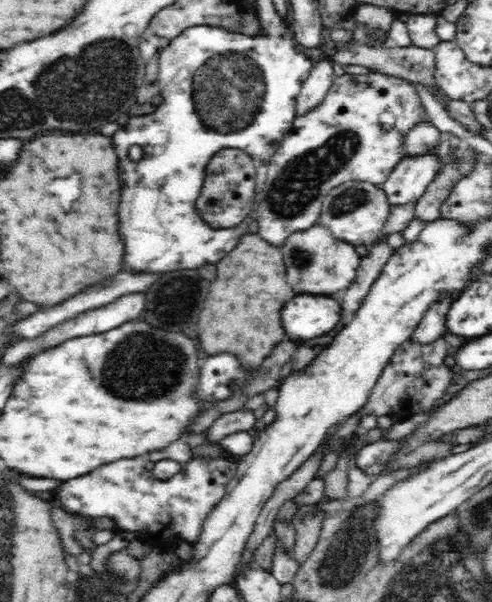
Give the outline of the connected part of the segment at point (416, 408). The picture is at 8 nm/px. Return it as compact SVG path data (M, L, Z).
M409 337L402 342L393 353L389 364L383 369L381 376L373 387L371 397L365 407L362 407L351 417L339 424L335 432L335 440L331 444L337 444L337 438L347 438L357 430L360 415L373 414L374 417L382 420L390 419L392 422L407 420L416 413L430 411L435 400L439 400L445 391L451 386L453 371L451 371L451 355L449 354L450 344L445 337L437 337L430 343L419 343Z

